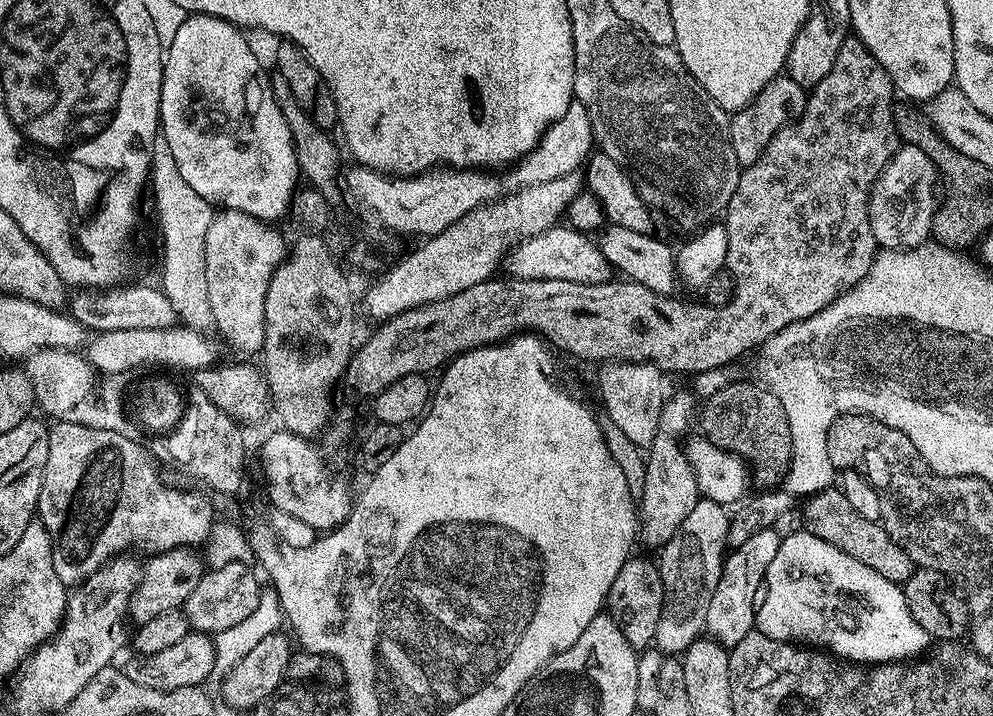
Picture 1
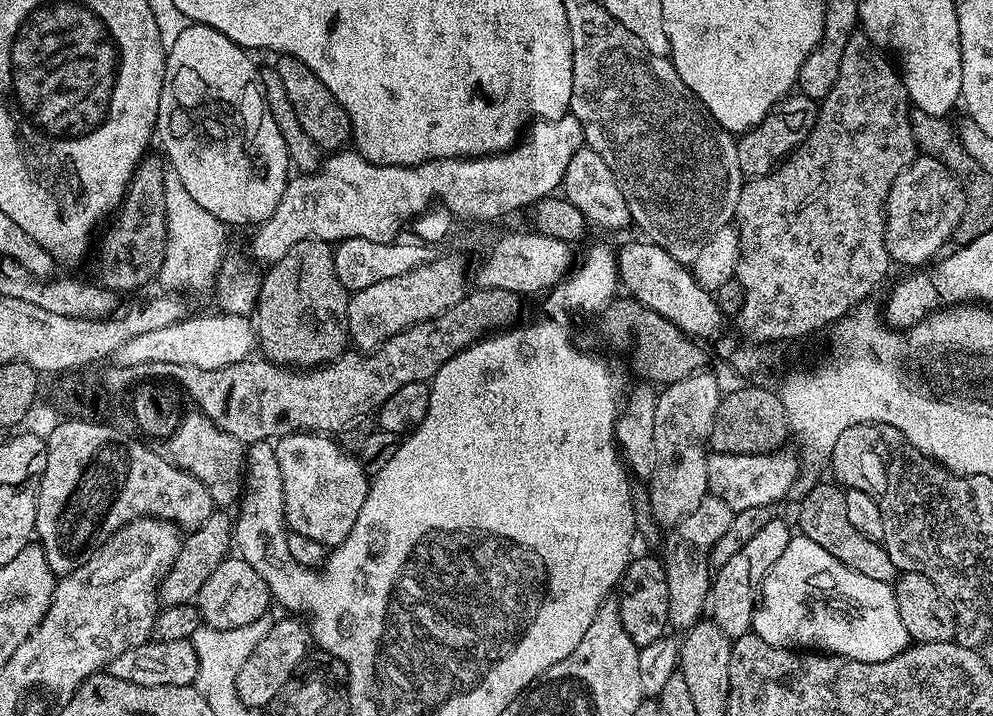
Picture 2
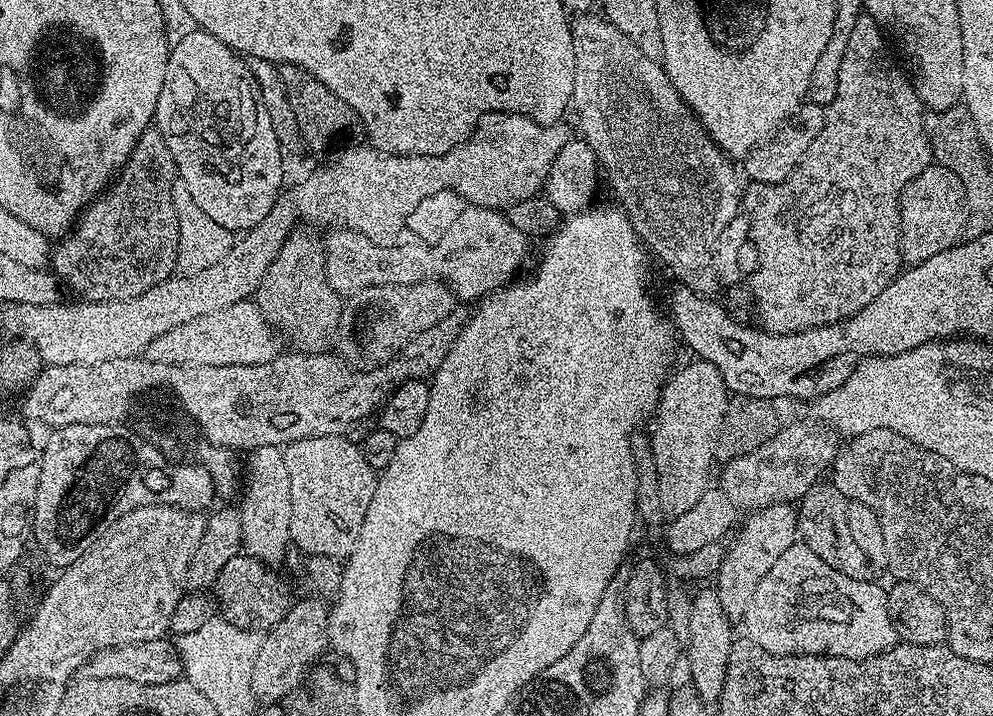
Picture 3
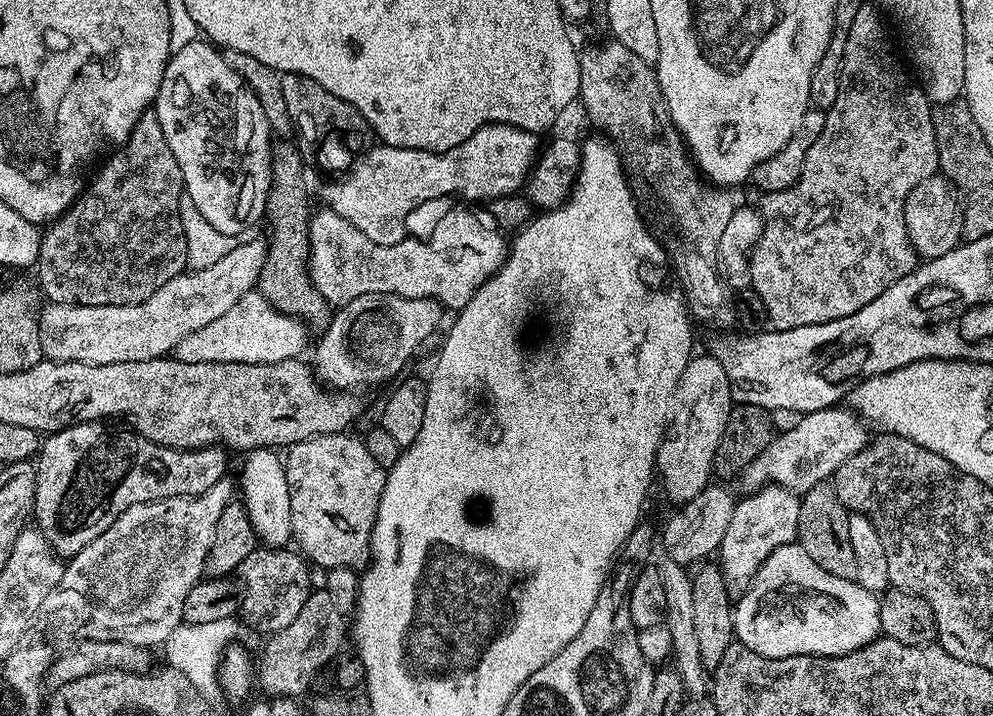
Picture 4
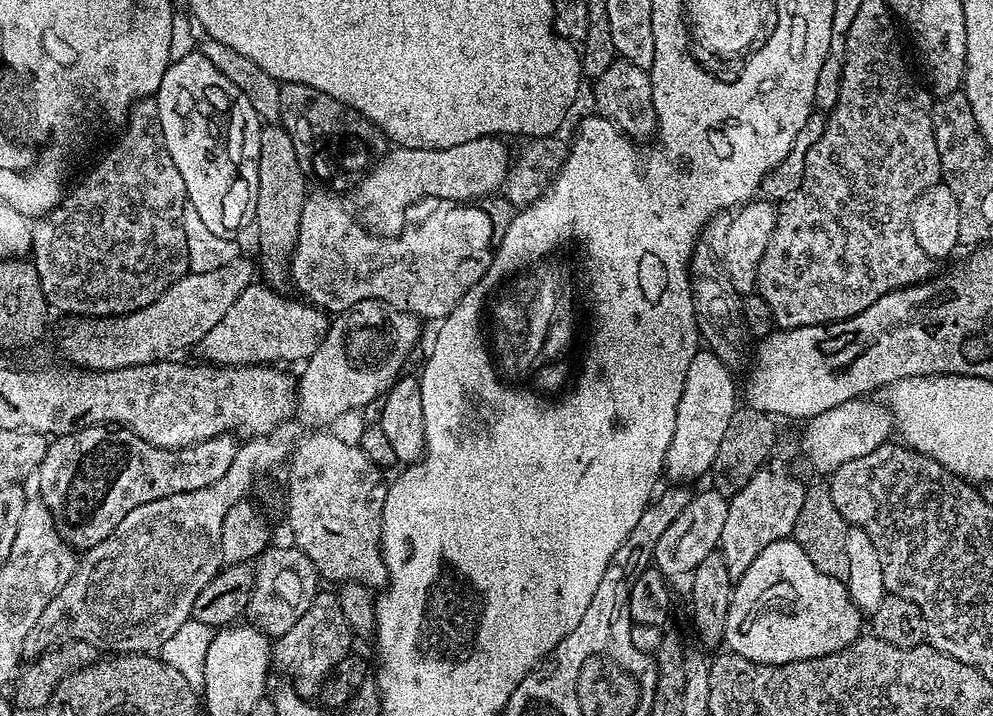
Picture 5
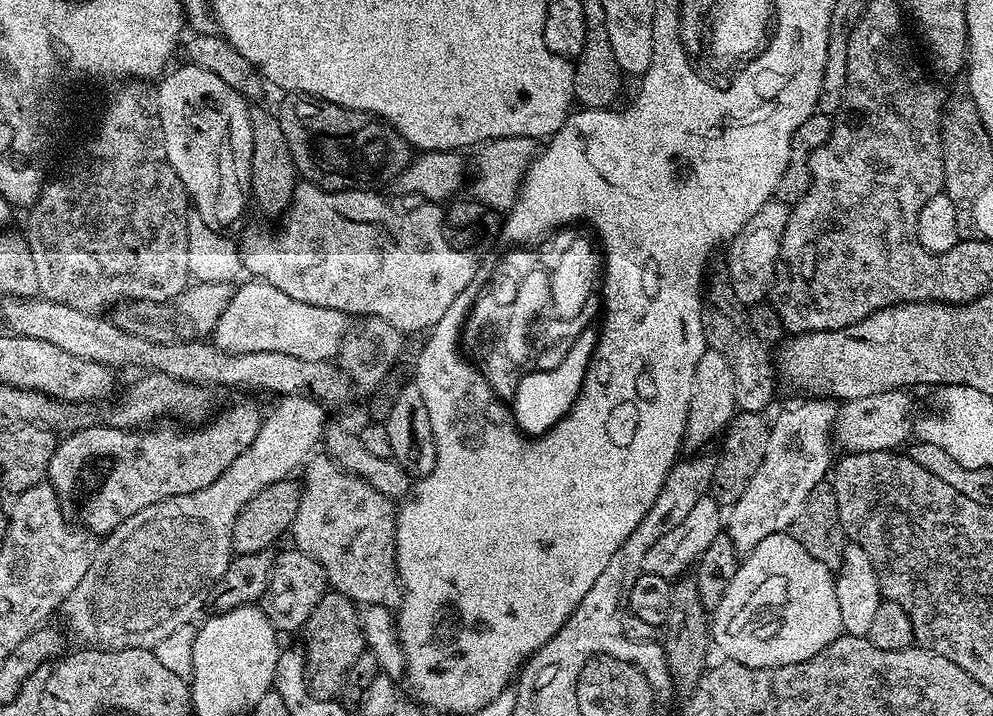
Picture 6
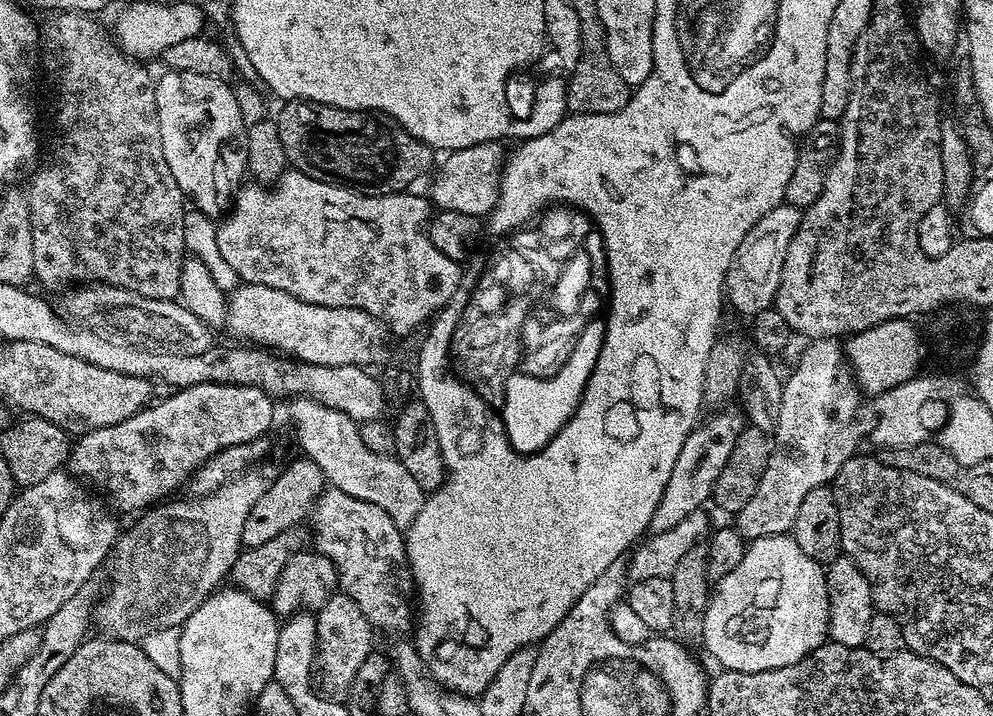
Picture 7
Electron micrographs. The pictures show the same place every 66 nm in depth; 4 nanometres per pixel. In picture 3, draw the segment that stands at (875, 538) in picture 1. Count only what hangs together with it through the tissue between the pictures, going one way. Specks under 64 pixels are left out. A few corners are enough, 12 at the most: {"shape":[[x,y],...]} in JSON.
{"shape":[[817,482],[798,502],[802,543],[848,578],[868,559],[846,522],[849,503]]}

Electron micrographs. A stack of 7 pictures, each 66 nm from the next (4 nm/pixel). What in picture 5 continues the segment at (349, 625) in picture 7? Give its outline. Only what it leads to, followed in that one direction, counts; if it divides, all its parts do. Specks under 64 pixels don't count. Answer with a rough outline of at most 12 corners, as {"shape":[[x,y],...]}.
{"shape":[[335,591],[275,637],[272,664],[312,694],[353,646]]}

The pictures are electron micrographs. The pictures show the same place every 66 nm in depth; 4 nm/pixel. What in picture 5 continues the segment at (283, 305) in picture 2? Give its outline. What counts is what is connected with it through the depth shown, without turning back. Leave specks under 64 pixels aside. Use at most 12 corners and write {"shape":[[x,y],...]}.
{"shape":[[280,122],[260,130],[254,225],[273,289],[290,280],[304,176]]}

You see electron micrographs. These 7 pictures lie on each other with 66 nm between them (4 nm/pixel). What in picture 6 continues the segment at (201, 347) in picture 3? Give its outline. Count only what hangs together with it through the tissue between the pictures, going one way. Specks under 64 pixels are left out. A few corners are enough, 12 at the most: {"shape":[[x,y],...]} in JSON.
{"shape":[[255,278],[233,291],[214,342],[331,361],[349,317]]}

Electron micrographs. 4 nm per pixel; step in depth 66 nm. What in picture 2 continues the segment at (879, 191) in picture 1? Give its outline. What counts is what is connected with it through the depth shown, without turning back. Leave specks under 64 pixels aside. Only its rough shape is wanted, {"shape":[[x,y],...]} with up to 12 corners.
{"shape":[[917,155],[890,186],[884,241],[924,266],[953,239],[964,190]]}

